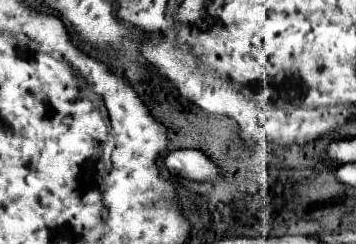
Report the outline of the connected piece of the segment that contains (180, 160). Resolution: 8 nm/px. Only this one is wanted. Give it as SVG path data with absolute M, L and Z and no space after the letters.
M172 150L162 158L170 174L188 178L188 180L214 180L220 170L206 158L200 150Z

